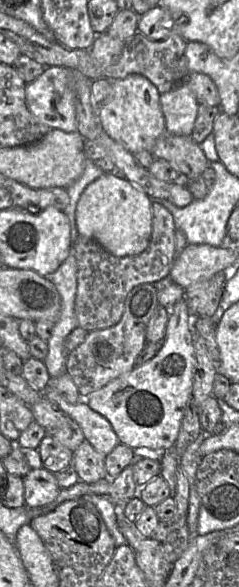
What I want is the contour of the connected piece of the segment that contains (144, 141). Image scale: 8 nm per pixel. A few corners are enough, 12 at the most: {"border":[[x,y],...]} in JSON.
{"border":[[139,74],[110,81],[104,132],[131,153],[166,131],[161,94]]}

